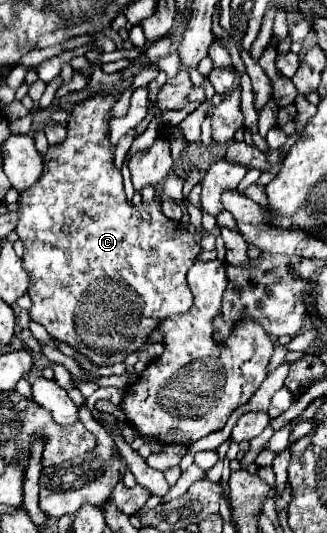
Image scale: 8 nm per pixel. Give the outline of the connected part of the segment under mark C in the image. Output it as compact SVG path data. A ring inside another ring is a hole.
M98 95L94 99L88 99L84 103L78 103L72 111L72 117L68 121L68 137L66 141L60 145L60 147L50 147L48 153L46 153L46 169L40 177L40 181L36 185L32 185L32 189L26 189L20 193L20 219L18 219L18 225L16 225L16 233L18 237L22 239L24 243L24 257L22 257L22 263L26 265L30 277L32 277L32 285L30 285L30 299L32 299L32 309L30 309L30 317L32 321L40 323L46 327L46 331L70 345L76 353L84 355L90 363L94 363L96 367L102 367L102 365L114 365L114 363L124 363L124 353L136 353L140 347L144 347L144 343L148 341L150 333L158 327L160 321L164 321L166 317L170 315L176 315L176 313L186 313L192 303L194 303L194 297L190 293L190 287L188 287L188 281L186 281L186 273L188 269L194 265L196 261L196 255L202 251L200 249L200 243L196 241L196 237L186 229L182 227L182 223L176 223L176 221L170 221L162 209L160 209L160 199L156 199L154 203L146 205L146 203L140 203L140 205L132 205L130 201L126 201L126 195L124 195L124 185L122 185L122 173L114 167L114 157L110 153L110 147L108 147L108 111L112 107L112 103L116 101L118 95ZM92 349L98 349L98 351L106 351L110 355L92 355Z

